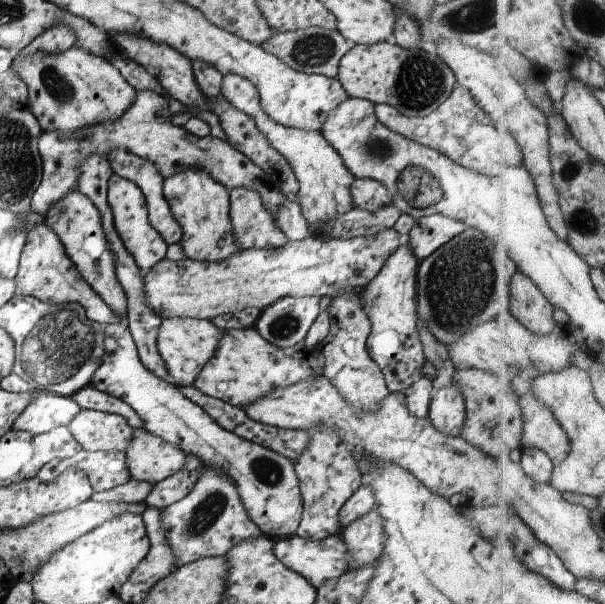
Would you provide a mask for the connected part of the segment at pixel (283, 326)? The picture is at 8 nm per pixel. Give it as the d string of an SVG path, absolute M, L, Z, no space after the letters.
M281 297L261 311L254 328L274 347L295 347L303 342L311 324L322 311L319 299L320 297Z

